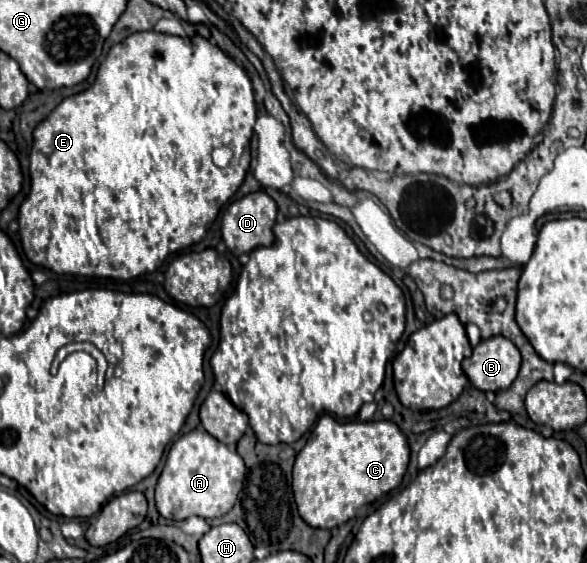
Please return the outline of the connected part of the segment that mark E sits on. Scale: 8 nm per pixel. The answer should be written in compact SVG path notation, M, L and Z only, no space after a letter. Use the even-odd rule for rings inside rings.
M155 30L137 32L115 44L105 62L99 66L97 80L89 88L89 92L79 92L65 98L33 132L33 150L31 150L31 192L19 208L19 234L25 256L43 268L49 268L57 274L79 274L79 276L99 276L99 278L115 278L115 280L131 280L145 272L155 272L167 256L201 242L207 234L207 228L217 218L221 206L231 200L231 196L239 190L249 170L251 148L249 140L253 134L253 124L257 120L257 104L255 92L247 72L237 66L221 48L205 40L203 36L181 38L169 36ZM217 146L231 146L235 152L227 170L217 170L211 160L211 152Z

